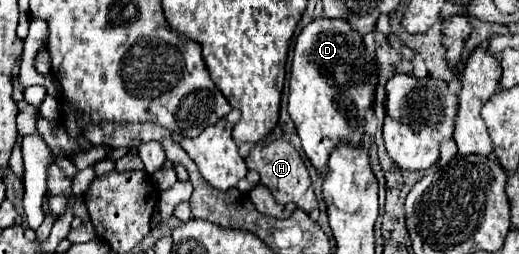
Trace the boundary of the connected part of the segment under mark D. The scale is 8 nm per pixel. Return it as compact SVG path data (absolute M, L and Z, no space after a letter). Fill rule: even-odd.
M315 18L295 42L289 82L289 116L297 126L301 146L317 168L325 174L331 150L341 142L363 142L363 118L371 106L377 86L375 62L367 56L363 38L343 20Z

